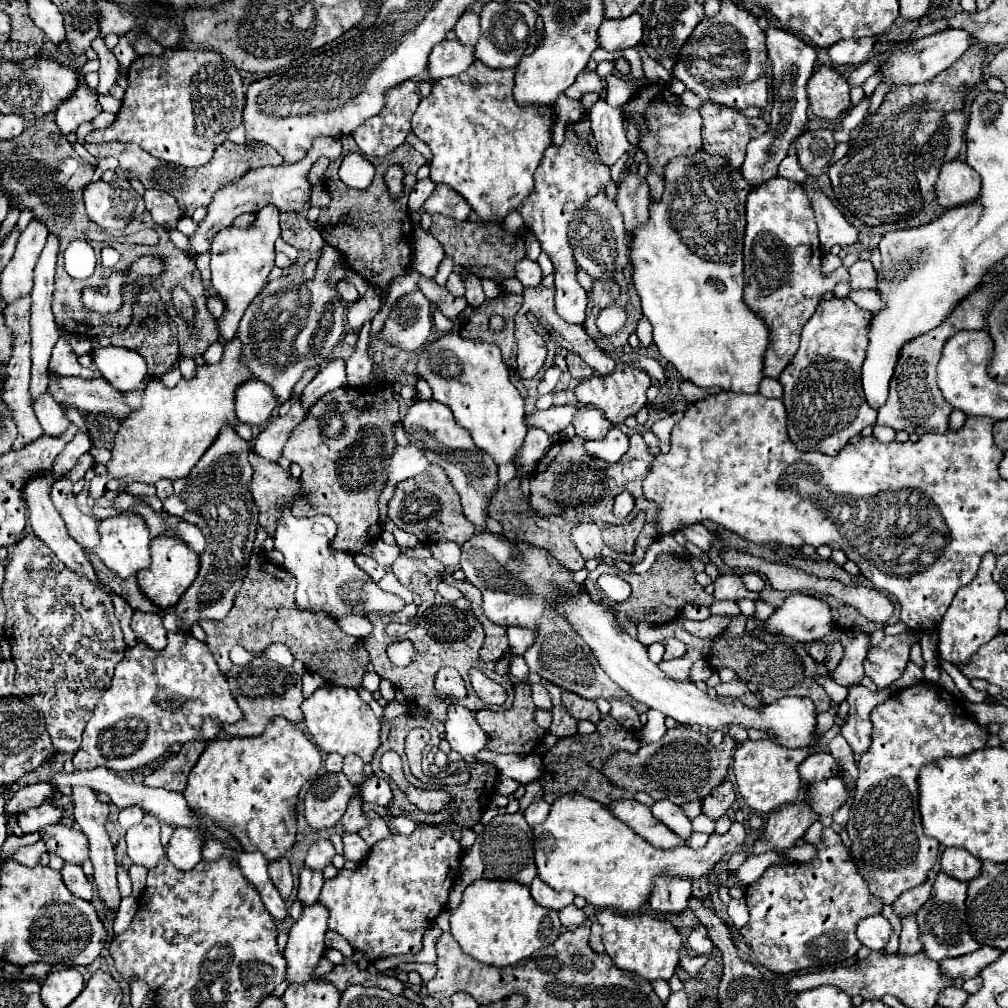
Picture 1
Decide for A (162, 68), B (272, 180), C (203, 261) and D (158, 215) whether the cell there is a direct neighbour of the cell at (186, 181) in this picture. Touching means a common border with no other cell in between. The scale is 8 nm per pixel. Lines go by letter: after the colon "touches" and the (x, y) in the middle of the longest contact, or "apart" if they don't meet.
A: touches (157, 157)
B: touches (241, 177)
C: apart
D: touches (171, 195)

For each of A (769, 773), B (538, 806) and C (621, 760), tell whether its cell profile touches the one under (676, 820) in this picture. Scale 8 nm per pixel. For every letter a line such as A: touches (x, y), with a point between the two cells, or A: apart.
A: apart
B: apart
C: touches (669, 801)

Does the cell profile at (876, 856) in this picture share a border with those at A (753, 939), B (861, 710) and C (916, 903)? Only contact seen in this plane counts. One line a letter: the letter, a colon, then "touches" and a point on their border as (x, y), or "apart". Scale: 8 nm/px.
A: touches (864, 879)
B: touches (872, 723)
C: touches (909, 889)

